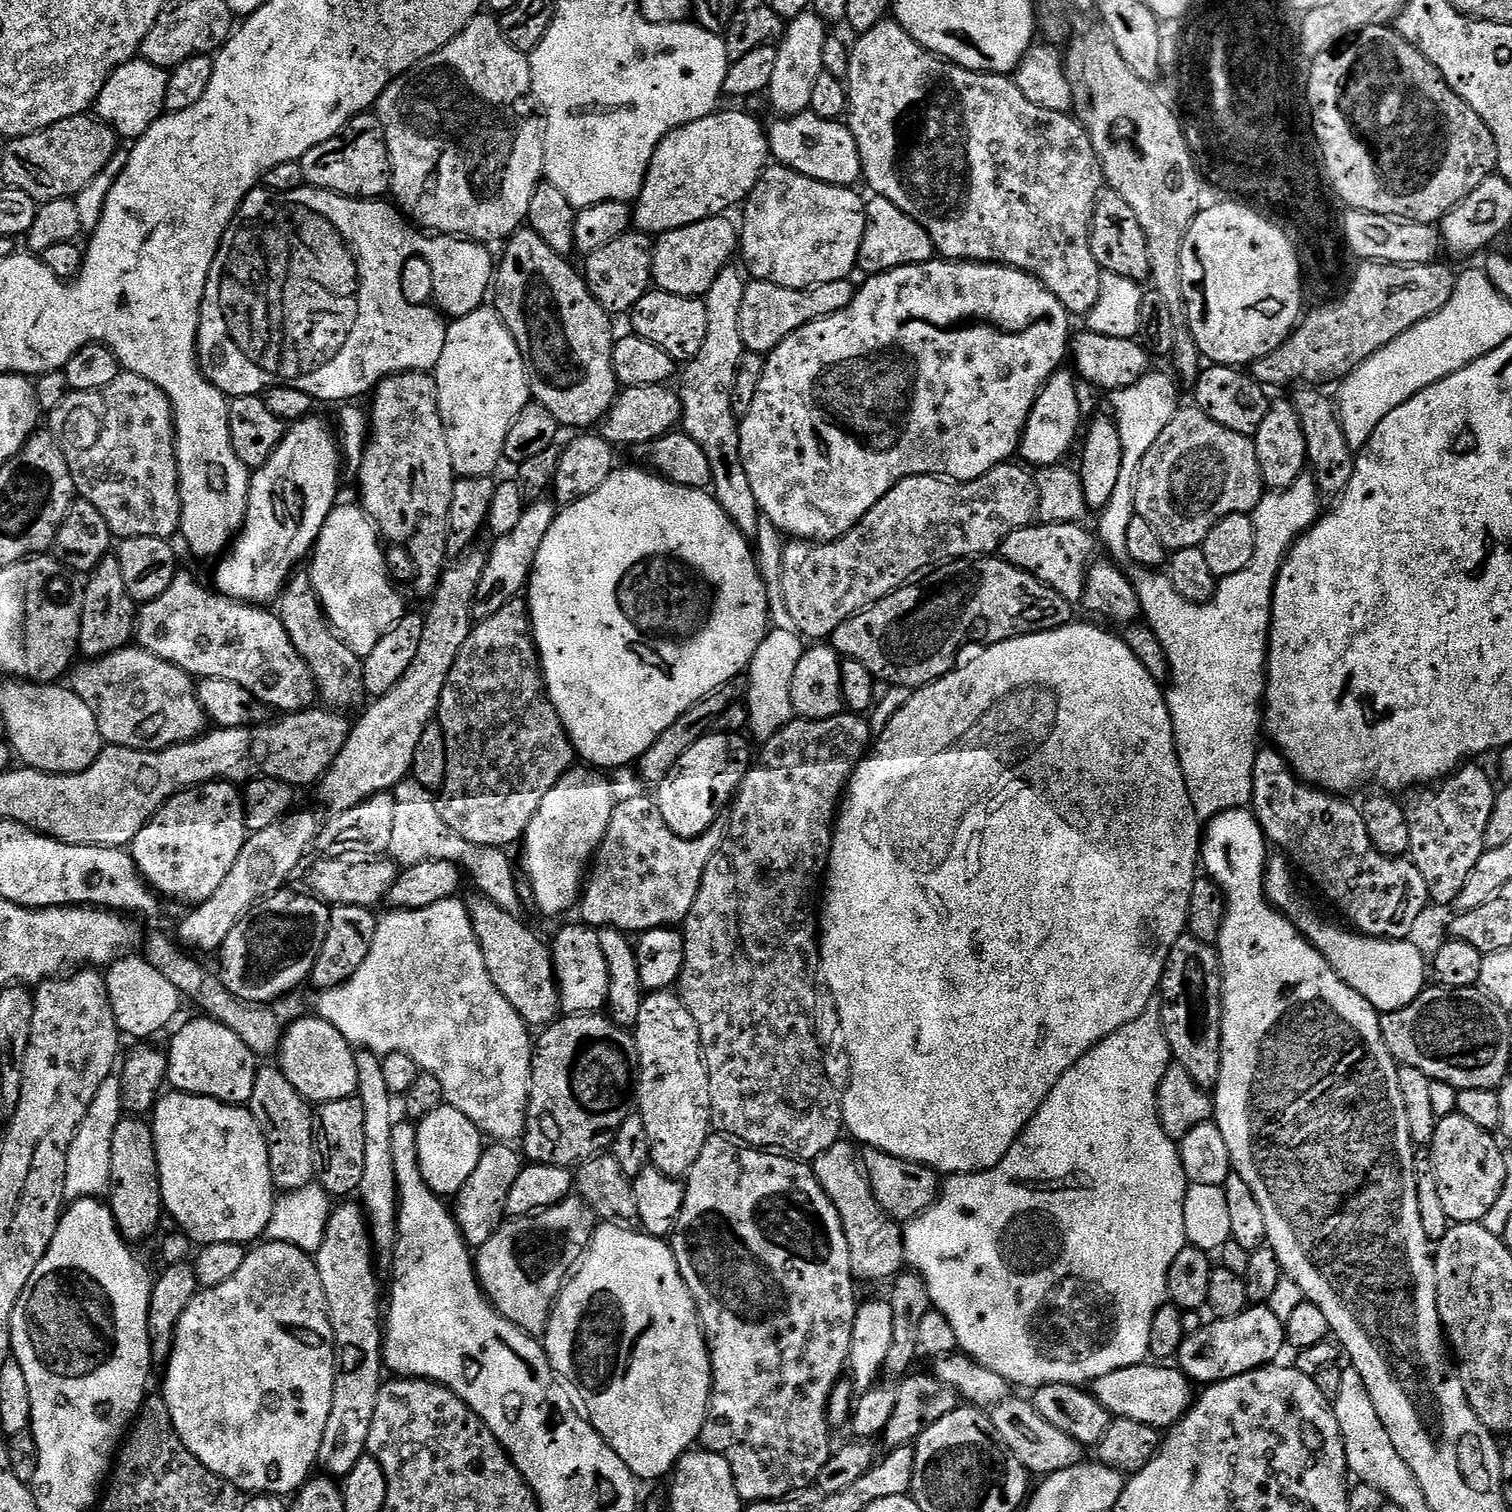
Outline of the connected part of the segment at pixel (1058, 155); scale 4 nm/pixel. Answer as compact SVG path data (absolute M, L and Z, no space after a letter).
M886 18L878 22L878 26L859 33L855 39L856 45L851 45L848 54L846 123L858 146L863 183L868 183L875 195L890 198L890 202L894 202L898 210L910 214L910 218L914 218L914 222L918 222L918 226L922 226L926 234L930 234L937 253L943 259L1006 264L1020 272L1029 272L1038 282L1042 282L1042 286L1046 286L1046 290L1050 290L1050 294L1054 294L1054 298L1058 298L1058 302L1062 302L1062 306L1069 314L1087 314L1098 300L1102 275L1102 269L1090 250L1088 232L1092 229L1096 198L1105 187L1106 181L1102 166L1098 162L1098 154L1094 154L1094 146L1079 119L1066 112L1055 112L1042 106L1034 106L1034 102L1030 102L1030 98L1026 98L1026 94L1018 90L1015 79L1007 75L975 72L935 56L933 52L914 42L914 38L910 38L910 34L895 18Z

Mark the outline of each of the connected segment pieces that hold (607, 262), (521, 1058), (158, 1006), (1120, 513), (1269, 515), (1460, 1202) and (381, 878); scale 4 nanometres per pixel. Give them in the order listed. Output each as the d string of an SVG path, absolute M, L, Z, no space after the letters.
M629 230L614 242L602 246L602 250L594 250L583 257L582 275L588 283L593 298L602 305L609 314L616 312L631 313L632 308L653 287L652 282L652 246L654 240L647 232Z
M460 898L434 902L432 906L418 908L416 910L392 910L389 916L379 921L376 925L376 933L370 946L370 954L366 954L366 962L358 966L356 973L347 982L337 988L326 988L319 993L316 1000L315 1015L321 1016L330 1026L334 1026L348 1039L348 1043L365 1052L372 1052L375 1056L385 1057L397 1052L398 1054L410 1054L414 1062L420 1067L421 1072L434 1074L438 1082L442 1082L442 1094L445 1101L452 1108L457 1108L474 1126L480 1129L485 1137L493 1136L496 1142L516 1142L523 1137L524 1123L528 1117L528 1091L532 1081L532 1058L534 1055L534 1036L531 1036L529 1025L524 1019L502 998L502 990L494 986L490 978L490 970L486 970L486 958L482 958L482 946L474 934L472 919L468 913L467 903Z
M138 954L132 955L117 957L107 967L107 994L120 1032L134 1038L133 1040L148 1040L173 1020L180 1006L183 1006L184 999L176 987L155 970L147 959Z
M1149 370L1141 380L1134 382L1129 388L1119 388L1110 396L1113 408L1111 411L1114 413L1118 434L1121 435L1122 466L1118 476L1118 486L1114 486L1114 494L1110 498L1107 511L1101 515L1105 516L1100 520L1098 540L1102 548L1109 552L1105 553L1116 562L1128 560L1126 529L1130 526L1133 516L1136 515L1134 484L1138 466L1142 462L1142 458L1146 458L1146 450L1150 450L1150 446L1154 446L1154 442L1158 442L1158 434L1162 434L1162 430L1166 430L1166 426L1178 411L1178 403L1176 404L1177 381L1171 375L1169 376L1164 372Z
M1303 474L1298 478L1294 478L1294 482L1290 482L1290 486L1286 486L1285 488L1265 491L1264 497L1258 502L1258 506L1250 513L1254 522L1254 530L1256 531L1254 558L1250 558L1250 566L1246 566L1246 570L1238 570L1238 574L1230 574L1223 577L1216 585L1215 596L1204 604L1195 604L1186 598L1182 598L1182 594L1178 594L1178 590L1174 590L1170 578L1163 571L1141 568L1139 566L1132 566L1127 569L1128 577L1132 580L1133 586L1138 590L1140 611L1143 619L1146 621L1147 627L1152 628L1154 634L1158 634L1158 642L1162 642L1162 650L1166 650L1166 658L1168 659L1168 667L1170 669L1170 683L1167 685L1166 695L1170 718L1174 726L1176 749L1178 750L1178 758L1182 766L1182 774L1186 778L1186 790L1190 794L1190 802L1194 802L1194 810L1200 816L1201 821L1207 822L1212 817L1217 816L1219 812L1225 812L1227 808L1248 808L1251 805L1254 758L1258 751L1258 745L1261 743L1261 741L1259 742L1260 736L1262 740L1262 709L1264 707L1264 686L1266 683L1266 669L1268 667L1268 631L1272 625L1272 595L1274 594L1274 586L1276 585L1280 568L1284 564L1284 558L1288 555L1288 551L1291 550L1293 544L1296 543L1297 536L1301 532L1308 531L1320 519L1322 515L1320 500L1322 501L1322 493L1320 487L1316 485L1316 477L1312 474Z
M1453 1114L1437 1119L1430 1151L1430 1168L1436 1174L1438 1198L1442 1198L1446 1218L1452 1224L1481 1223L1483 1217L1489 1213L1490 1206L1497 1201L1503 1183L1506 1182L1501 1141L1493 1133L1482 1130L1482 1126L1474 1126L1470 1118Z
M316 858L316 861L305 862L296 869L294 876L303 891L316 896L329 906L362 906L375 909L376 904L384 904L388 899L388 891L394 886L398 875L398 865L391 858Z

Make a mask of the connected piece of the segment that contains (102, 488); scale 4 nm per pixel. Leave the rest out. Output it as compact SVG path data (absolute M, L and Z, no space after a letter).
M121 371L120 376L114 378L114 382L110 382L110 386L102 386L102 390L69 391L68 396L62 398L62 403L52 411L47 420L49 424L47 424L47 427L55 440L60 444L60 449L64 451L64 457L70 466L70 474L74 478L74 486L79 499L90 502L90 506L95 506L98 509L98 514L102 514L102 518L106 518L106 526L110 526L113 537L120 540L129 540L130 538L168 540L172 536L175 537L177 535L180 501L178 499L178 485L176 482L176 449L174 447L176 423L172 417L172 403L168 401L166 394L162 394L162 390L158 390L158 386L154 386L154 382L146 382L146 378L142 378L133 372Z

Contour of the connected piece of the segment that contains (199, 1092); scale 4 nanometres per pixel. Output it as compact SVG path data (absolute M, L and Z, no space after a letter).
M197 1015L197 1020L188 1020L172 1036L172 1045L167 1045L168 1078L167 1083L175 1091L191 1096L214 1098L223 1104L247 1105L254 1094L254 1078L258 1067L258 1058L234 1034L226 1030L222 1022L209 1016Z

